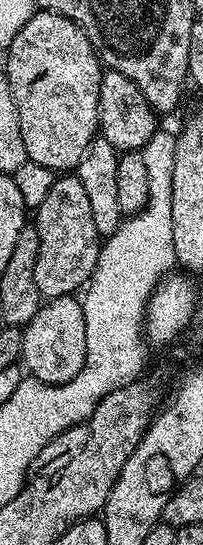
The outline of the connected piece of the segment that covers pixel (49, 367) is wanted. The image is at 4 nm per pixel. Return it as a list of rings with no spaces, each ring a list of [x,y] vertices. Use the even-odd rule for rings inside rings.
[[[73,295],[45,299],[40,309],[35,313],[35,317],[31,317],[31,321],[25,324],[21,336],[23,337],[23,345],[21,346],[20,362],[24,364],[27,371],[27,366],[29,366],[28,374],[32,378],[44,383],[71,381],[75,377],[75,373],[79,373],[79,369],[83,369],[87,357],[87,325],[83,317],[81,299]]]

